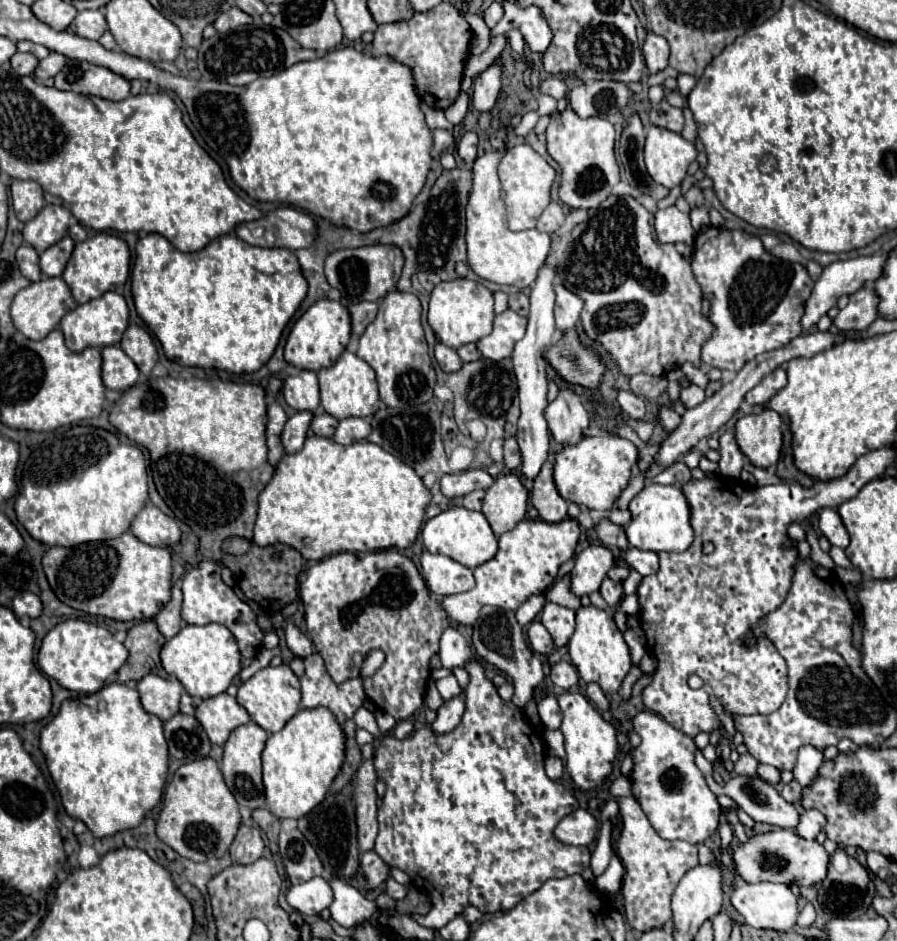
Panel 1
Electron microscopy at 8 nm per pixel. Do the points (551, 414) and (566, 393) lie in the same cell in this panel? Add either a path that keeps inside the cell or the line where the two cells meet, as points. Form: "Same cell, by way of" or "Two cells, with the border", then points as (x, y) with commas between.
Same cell, by way of (560, 401)

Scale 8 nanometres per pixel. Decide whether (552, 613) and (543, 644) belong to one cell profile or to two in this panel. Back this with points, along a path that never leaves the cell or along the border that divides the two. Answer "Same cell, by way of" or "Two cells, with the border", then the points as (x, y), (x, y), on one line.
Two cells, with the border (539, 618), (541, 624), (543, 624), (543, 626), (547, 628), (547, 630), (551, 633), (551, 636), (554, 638), (556, 648)

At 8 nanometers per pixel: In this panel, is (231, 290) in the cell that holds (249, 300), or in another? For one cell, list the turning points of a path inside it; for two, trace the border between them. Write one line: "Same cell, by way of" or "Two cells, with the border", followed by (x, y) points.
Same cell, by way of (240, 294)

